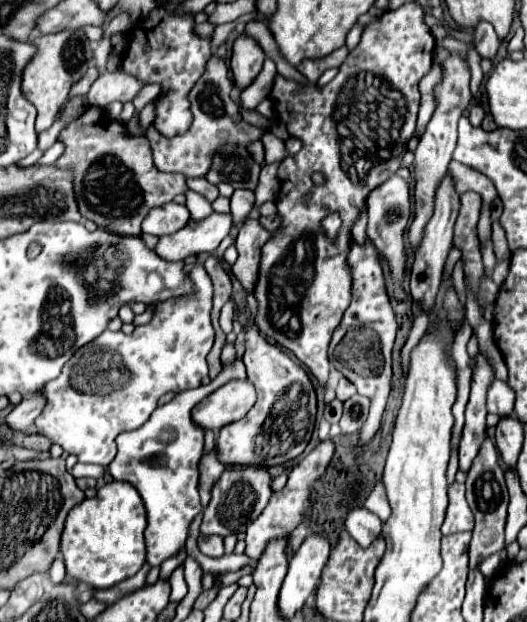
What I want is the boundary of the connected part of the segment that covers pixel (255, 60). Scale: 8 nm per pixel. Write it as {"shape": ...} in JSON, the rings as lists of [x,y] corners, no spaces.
{"shape":[[[240,33],[234,43],[232,43],[232,57],[230,57],[230,67],[232,67],[232,77],[234,85],[238,91],[246,89],[256,75],[262,71],[264,63],[264,51],[260,45],[246,33]]]}

